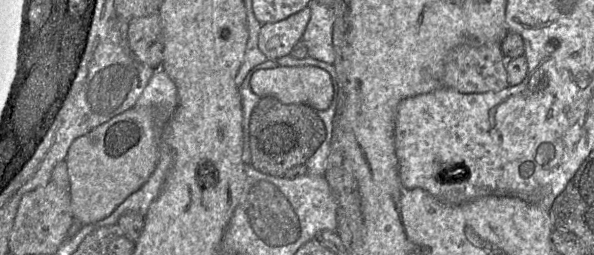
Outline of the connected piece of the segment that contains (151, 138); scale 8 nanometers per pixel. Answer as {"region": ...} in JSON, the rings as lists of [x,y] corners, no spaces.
{"region":[[[133,107],[72,143],[65,162],[76,224],[93,224],[105,219],[148,181],[159,160],[164,123],[152,108]]]}

